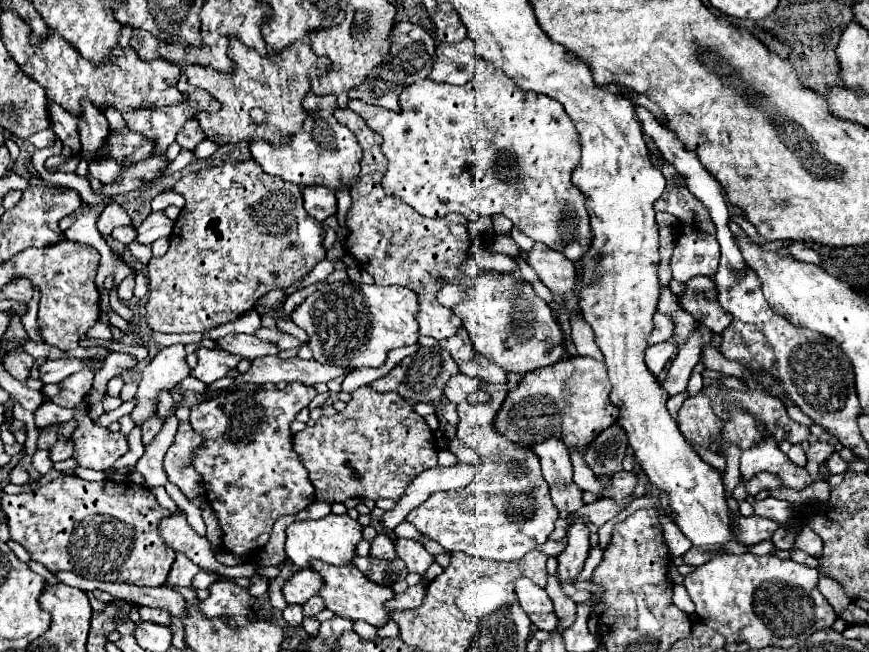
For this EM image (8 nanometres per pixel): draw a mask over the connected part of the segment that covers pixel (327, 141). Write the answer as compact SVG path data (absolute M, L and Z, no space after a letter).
M308 110L302 130L292 134L282 144L252 140L248 148L252 158L262 166L262 170L266 170L266 174L298 186L330 186L334 192L340 188L340 178L344 178L346 188L350 188L350 182L358 178L358 158L362 156L354 134L346 126L338 124L330 110Z

